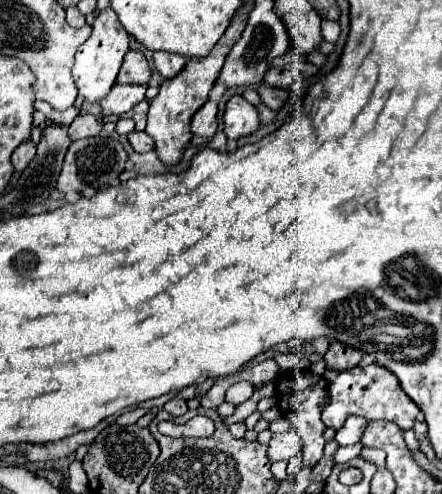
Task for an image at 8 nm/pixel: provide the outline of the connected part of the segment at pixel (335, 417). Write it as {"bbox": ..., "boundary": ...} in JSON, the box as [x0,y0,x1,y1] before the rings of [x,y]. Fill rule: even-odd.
{"bbox":[321,362,421,430],"boundary":[[[377,362],[363,368],[353,366],[339,372],[339,376],[331,382],[329,392],[331,392],[331,400],[321,414],[321,420],[325,426],[333,430],[339,430],[343,426],[343,420],[347,420],[353,414],[363,416],[367,420],[389,420],[389,422],[395,422],[401,430],[409,430],[413,428],[417,414],[421,412],[417,404],[413,404],[413,400],[405,394],[397,376]],[[337,390],[343,390],[343,392],[337,392]]]}

